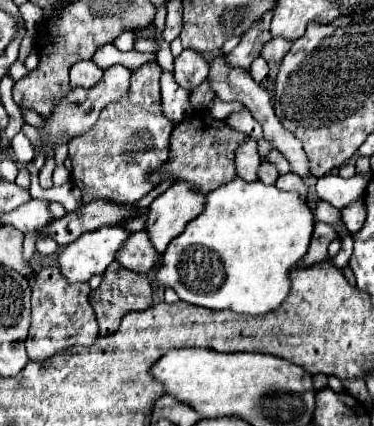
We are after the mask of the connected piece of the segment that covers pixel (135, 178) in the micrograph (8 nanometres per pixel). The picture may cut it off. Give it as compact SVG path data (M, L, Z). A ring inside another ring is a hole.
M156 61L134 71L128 95L104 107L96 125L86 135L70 141L72 183L82 191L82 203L110 199L132 205L154 189L150 177L170 159L170 135L176 127L176 123L162 113L160 73L162 67Z

